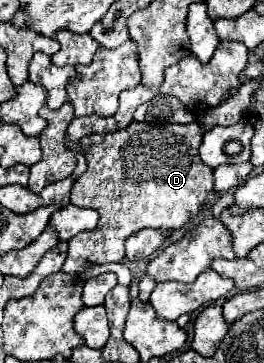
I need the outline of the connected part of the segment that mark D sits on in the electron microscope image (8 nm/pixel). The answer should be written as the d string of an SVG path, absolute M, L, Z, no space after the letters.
M131 123L127 129L113 133L91 133L83 137L81 145L85 149L87 171L73 183L71 203L77 207L91 207L99 211L101 219L95 231L81 233L69 241L69 255L63 263L63 273L85 277L85 267L119 263L123 259L123 243L131 233L139 229L179 229L185 227L203 207L207 195L213 191L213 169L203 165L199 159L203 129L197 123L189 125L147 125Z

